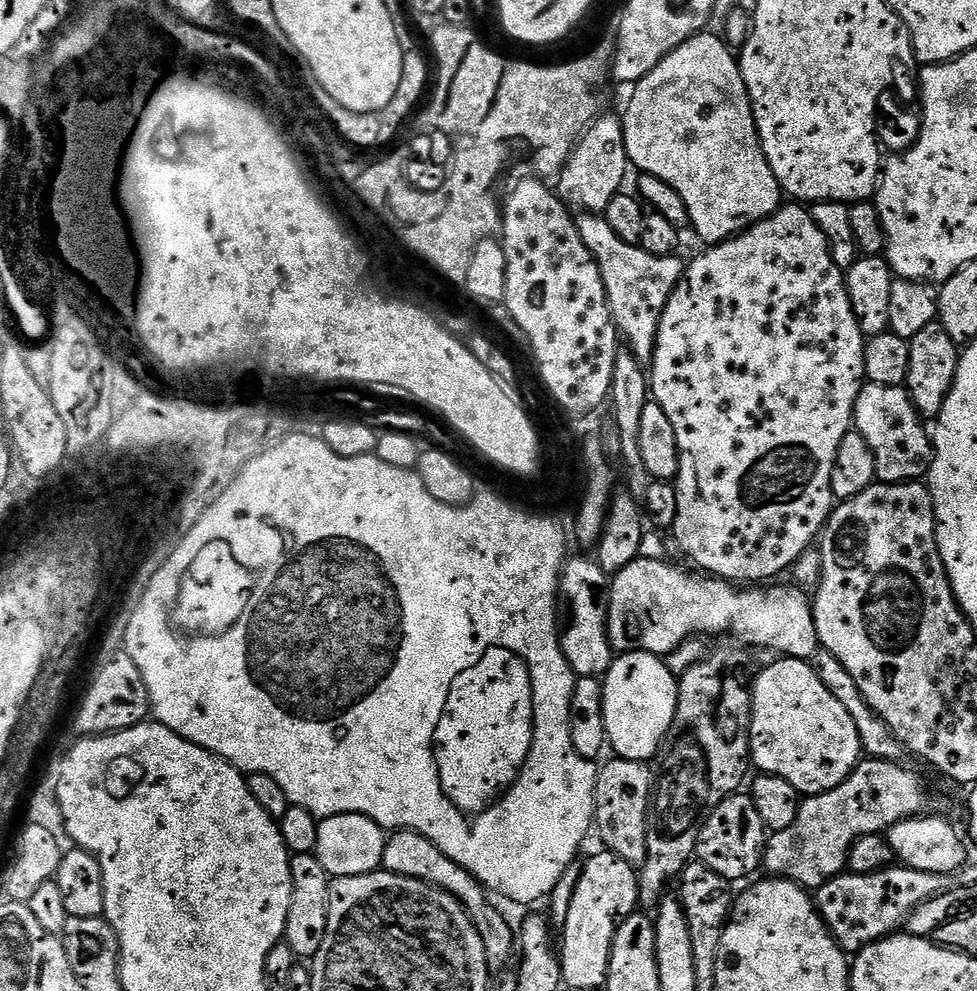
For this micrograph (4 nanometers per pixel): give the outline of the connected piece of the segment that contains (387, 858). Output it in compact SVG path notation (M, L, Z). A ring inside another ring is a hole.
M396 830L385 839L384 842L384 863L383 871L397 872L399 876L412 876L416 880L425 880L426 883L432 884L435 888L440 888L444 892L449 892L457 902L460 903L465 910L468 911L470 919L476 923L478 934L484 943L484 949L488 955L489 969L496 970L500 968L508 959L514 956L514 928L508 925L508 920L491 904L489 893L483 884L479 884L474 877L467 872L462 866L458 866L450 858L446 858L446 854L442 854L442 850L438 850L438 846L434 846L425 836L411 830Z

